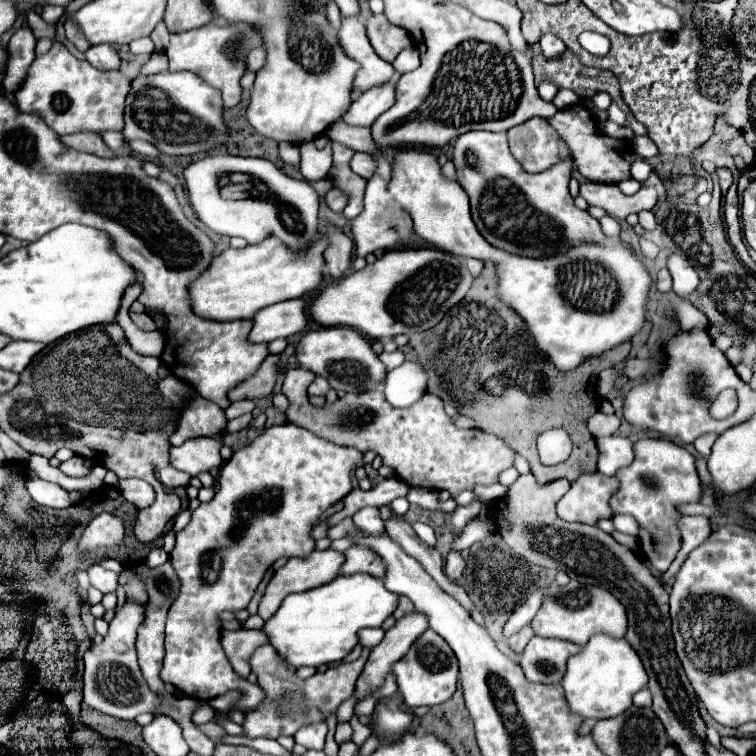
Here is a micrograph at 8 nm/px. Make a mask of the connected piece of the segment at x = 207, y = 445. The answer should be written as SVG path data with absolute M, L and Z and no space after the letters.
M193 438L179 448L171 448L171 464L191 476L199 476L201 472L211 472L211 468L223 464L219 448L221 442L215 438Z

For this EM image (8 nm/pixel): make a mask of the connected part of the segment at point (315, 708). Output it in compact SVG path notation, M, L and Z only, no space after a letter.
M259 646L249 658L249 664L251 664L251 672L259 676L259 686L267 692L267 698L263 708L245 714L245 724L243 724L245 736L249 738L277 738L281 734L293 736L301 726L325 720L329 712L335 712L337 706L355 692L355 682L367 662L367 656L369 650L365 648L355 662L329 668L325 674L313 674L307 680L299 680L295 670L285 666L273 648Z

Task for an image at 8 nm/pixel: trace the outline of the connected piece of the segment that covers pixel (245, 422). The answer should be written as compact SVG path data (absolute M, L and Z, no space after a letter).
M246 413L238 418L235 418L227 423L227 428L225 429L225 434L230 434L237 432L241 429L247 428L251 421L253 419L253 416L251 413Z

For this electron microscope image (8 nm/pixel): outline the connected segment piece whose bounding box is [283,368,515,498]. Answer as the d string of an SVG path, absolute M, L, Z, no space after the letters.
M303 368L285 374L283 394L289 400L285 420L333 444L357 448L361 452L375 450L383 458L383 464L393 468L409 486L449 490L455 498L459 492L473 490L477 484L489 486L499 482L499 474L515 462L515 452L505 440L477 428L457 428L445 414L441 398L433 394L421 396L411 408L391 408L379 390L361 392L359 396L349 394L331 406L313 406L307 398L307 386L313 378L315 374Z

